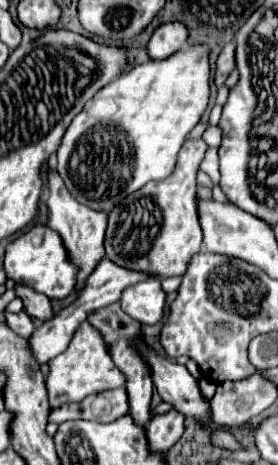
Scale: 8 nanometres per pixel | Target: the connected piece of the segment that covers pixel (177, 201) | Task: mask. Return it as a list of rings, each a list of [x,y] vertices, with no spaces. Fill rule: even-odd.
[[[187,139],[183,151],[179,153],[177,169],[169,177],[161,181],[149,181],[139,191],[127,195],[123,203],[113,207],[105,233],[105,251],[113,263],[159,277],[173,277],[187,271],[191,257],[203,251],[195,175],[205,151],[207,143],[203,139]]]

